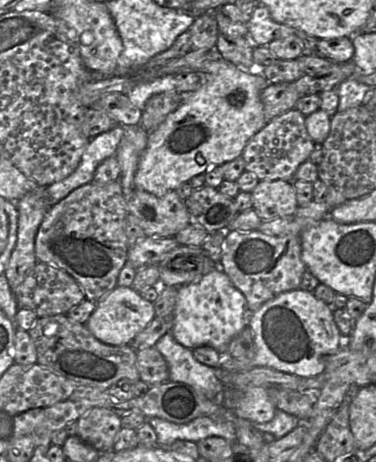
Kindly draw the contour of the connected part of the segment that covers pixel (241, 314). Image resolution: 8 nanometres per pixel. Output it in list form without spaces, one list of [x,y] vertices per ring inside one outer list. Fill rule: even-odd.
[[[220,261],[218,268],[213,269],[209,273],[205,274],[200,280],[195,281],[193,283],[183,285],[178,287],[177,292],[177,298],[176,298],[176,304],[173,311],[173,325],[171,328],[171,334],[175,338],[175,340],[181,344],[182,346],[189,348],[191,350],[197,348],[197,347],[211,347],[215,350],[217,350],[219,353],[226,353],[227,347],[230,341],[235,337],[237,334],[239,334],[246,326],[248,326],[248,314],[247,314],[247,304],[246,299],[242,292],[237,289],[234,284],[231,282],[229,277],[226,275],[226,273],[221,270],[220,268]]]

